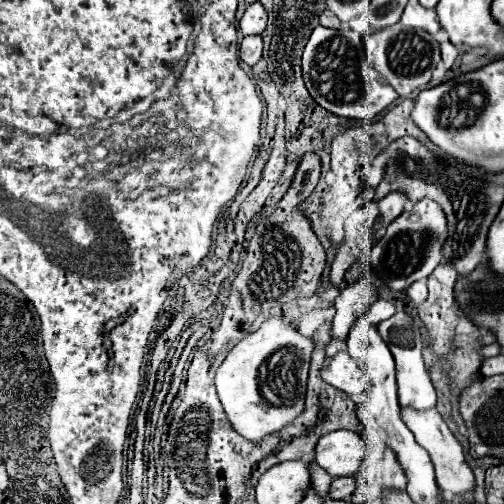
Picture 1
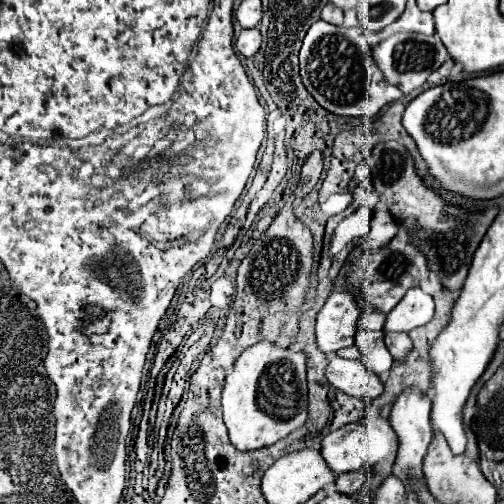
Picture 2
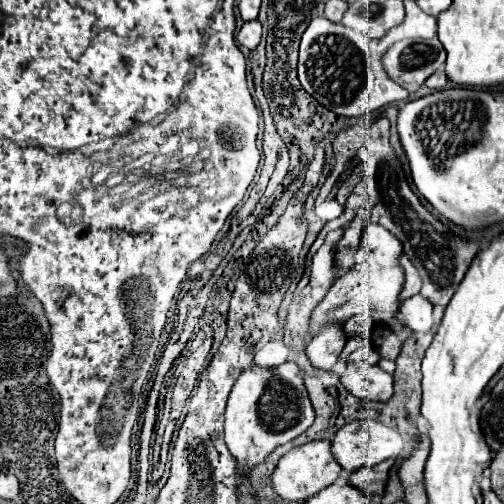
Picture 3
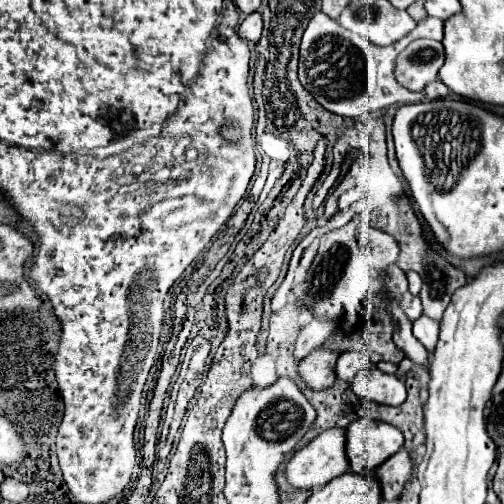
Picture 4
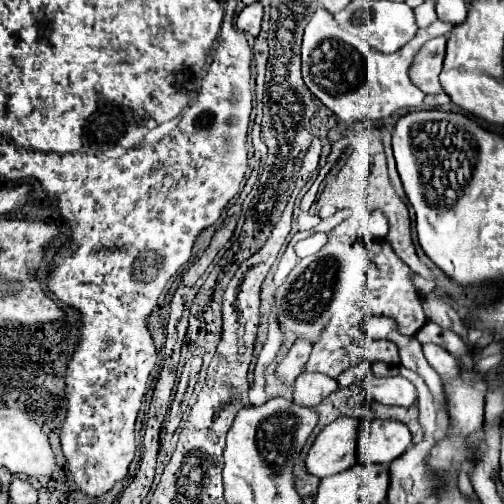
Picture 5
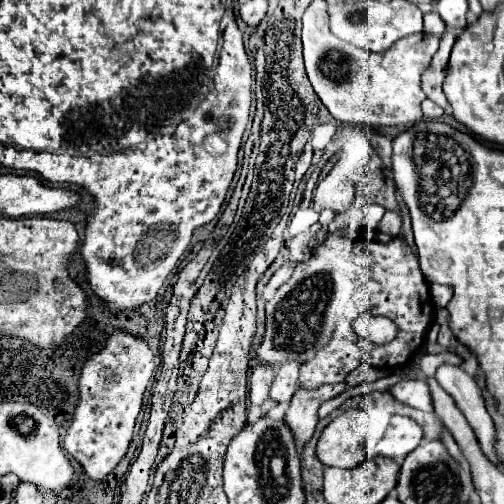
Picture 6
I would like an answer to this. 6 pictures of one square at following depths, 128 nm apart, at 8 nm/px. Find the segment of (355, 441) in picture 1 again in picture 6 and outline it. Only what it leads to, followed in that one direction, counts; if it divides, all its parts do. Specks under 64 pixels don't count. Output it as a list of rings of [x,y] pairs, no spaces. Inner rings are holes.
[[[394,416],[392,426],[378,444],[378,454],[388,456],[396,462],[402,462],[412,450],[420,446],[424,440],[424,430],[422,426],[408,416]]]

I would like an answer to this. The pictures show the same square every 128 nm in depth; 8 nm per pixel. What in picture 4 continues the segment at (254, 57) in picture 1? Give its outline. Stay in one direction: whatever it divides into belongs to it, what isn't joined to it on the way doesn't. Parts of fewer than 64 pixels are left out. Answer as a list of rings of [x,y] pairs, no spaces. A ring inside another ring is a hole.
[[[260,12],[248,14],[238,28],[240,38],[244,38],[246,42],[252,42],[252,44],[256,44],[260,40],[260,32],[262,32],[262,14]]]

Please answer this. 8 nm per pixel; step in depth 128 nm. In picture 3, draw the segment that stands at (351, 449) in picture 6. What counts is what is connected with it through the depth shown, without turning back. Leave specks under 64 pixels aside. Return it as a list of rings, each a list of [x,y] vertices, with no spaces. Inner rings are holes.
[[[312,440],[304,446],[292,448],[278,464],[278,468],[272,474],[272,486],[276,490],[276,494],[284,500],[298,500],[304,502],[310,496],[314,496],[316,492],[320,492],[322,488],[334,484],[340,476],[340,466],[336,464],[336,458],[332,456],[332,446],[330,440]]]

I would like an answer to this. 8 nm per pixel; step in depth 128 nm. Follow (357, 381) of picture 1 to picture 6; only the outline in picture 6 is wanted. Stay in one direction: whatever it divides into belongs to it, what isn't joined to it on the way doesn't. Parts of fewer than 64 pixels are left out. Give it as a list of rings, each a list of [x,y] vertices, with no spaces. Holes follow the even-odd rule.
[[[404,380],[404,382],[398,382],[394,388],[390,388],[390,394],[412,406],[412,408],[418,408],[418,410],[424,410],[424,412],[434,412],[434,406],[432,406],[432,394],[430,394],[430,386],[426,380]]]

